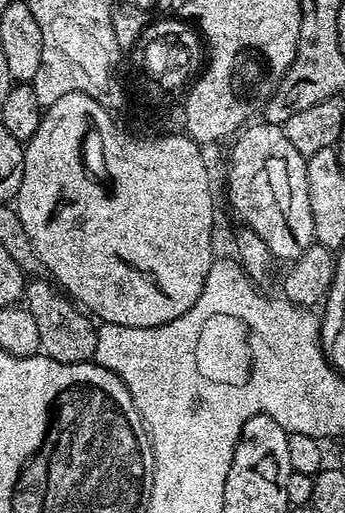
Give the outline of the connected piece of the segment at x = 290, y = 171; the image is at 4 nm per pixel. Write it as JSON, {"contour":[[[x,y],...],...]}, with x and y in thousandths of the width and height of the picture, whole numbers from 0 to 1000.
{"contour":[[[771,234],[699,251],[678,277],[670,318],[658,324],[658,394],[672,413],[728,446],[719,450],[736,462],[777,478],[800,505],[872,501],[913,472],[884,302],[838,281],[817,246]]]}

